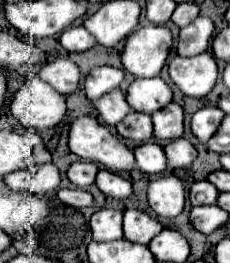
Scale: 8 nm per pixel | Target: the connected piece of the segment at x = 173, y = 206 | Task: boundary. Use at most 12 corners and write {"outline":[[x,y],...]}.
{"outline":[[173,173],[149,183],[147,199],[161,217],[185,207],[185,183]]}

